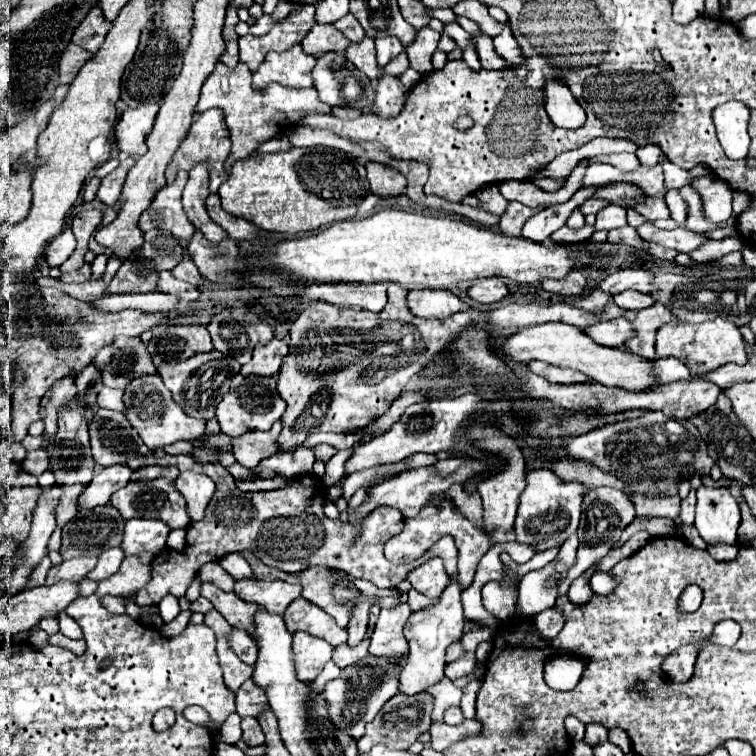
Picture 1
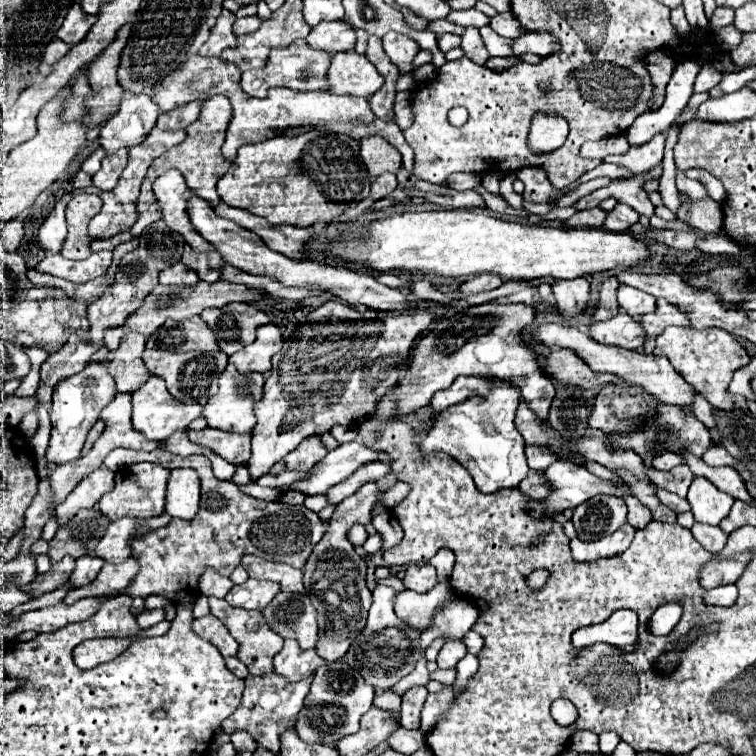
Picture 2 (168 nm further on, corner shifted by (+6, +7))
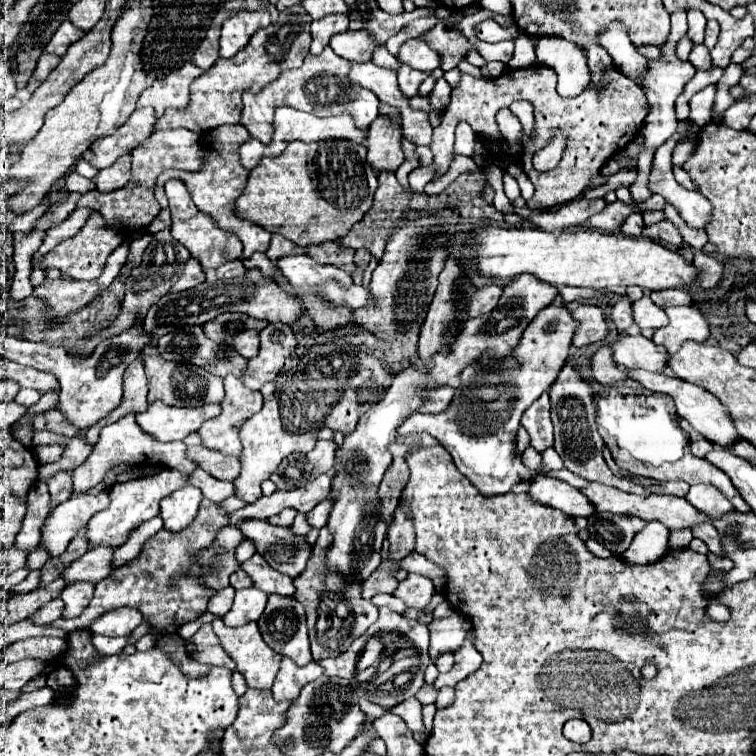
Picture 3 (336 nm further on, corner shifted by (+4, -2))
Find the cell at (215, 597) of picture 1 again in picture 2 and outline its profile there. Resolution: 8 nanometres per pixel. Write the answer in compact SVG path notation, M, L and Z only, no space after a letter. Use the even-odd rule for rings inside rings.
M210 597L210 613L214 617L218 617L230 631L230 635L234 635L234 639L238 641L238 659L248 667L248 671L252 675L266 675L272 671L272 659L274 655L282 649L284 639L278 637L274 631L270 631L264 615L260 611L246 611L246 609L234 609L230 605L226 605L224 599L216 599Z

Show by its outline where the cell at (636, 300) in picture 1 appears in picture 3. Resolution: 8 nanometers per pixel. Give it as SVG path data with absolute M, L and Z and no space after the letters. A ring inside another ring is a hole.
M648 296L632 302L632 314L640 330L656 330L668 324L668 316L664 314L664 310L658 308Z

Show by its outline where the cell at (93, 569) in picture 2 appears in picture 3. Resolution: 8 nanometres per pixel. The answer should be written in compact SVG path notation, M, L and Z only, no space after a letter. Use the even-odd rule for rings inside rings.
M72 582L64 588L62 600L66 604L64 608L64 618L76 618L84 606L88 606L88 602L92 600L94 594L94 584L92 582Z

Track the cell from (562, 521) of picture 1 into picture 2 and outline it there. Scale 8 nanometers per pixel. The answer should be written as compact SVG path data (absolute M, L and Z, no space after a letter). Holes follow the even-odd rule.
M558 459L546 471L546 479L552 483L552 493L544 501L544 509L556 509L562 513L564 509L574 509L588 501L590 497L598 495L632 495L626 483L616 485L614 481L600 479L592 475L582 465L572 463L570 459Z

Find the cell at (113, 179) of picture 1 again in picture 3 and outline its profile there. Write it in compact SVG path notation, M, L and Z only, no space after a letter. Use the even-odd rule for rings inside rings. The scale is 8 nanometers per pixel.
M130 156L120 158L110 168L104 168L94 178L94 184L100 192L114 192L118 188L124 188L130 178Z

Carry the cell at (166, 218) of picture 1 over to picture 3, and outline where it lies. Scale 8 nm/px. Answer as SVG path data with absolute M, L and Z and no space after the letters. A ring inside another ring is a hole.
M168 180L166 186L166 196L168 196L168 202L170 202L170 212L172 212L172 238L176 238L182 246L186 246L192 254L192 258L196 258L202 268L218 268L222 266L224 262L230 262L230 260L238 260L242 256L242 246L240 246L240 240L234 236L234 234L228 234L228 232L222 232L214 222L212 218L204 216L192 202L186 186L180 182L180 180Z

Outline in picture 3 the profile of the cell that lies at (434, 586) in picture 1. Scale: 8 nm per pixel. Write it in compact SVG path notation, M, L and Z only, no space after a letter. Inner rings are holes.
M408 574L408 578L400 582L394 594L410 608L424 608L434 594L434 584L420 574Z

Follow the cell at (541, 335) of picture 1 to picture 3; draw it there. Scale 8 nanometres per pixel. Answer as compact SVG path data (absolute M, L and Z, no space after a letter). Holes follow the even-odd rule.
M626 370L626 372L642 388L646 388L650 392L662 392L662 394L672 396L672 400L676 404L676 414L680 418L684 418L696 432L700 432L712 444L730 446L730 442L736 442L736 438L740 438L736 434L736 428L732 426L732 420L728 418L728 410L724 410L724 406L710 392L706 392L704 388L700 388L700 386L696 386L692 382L686 382L686 380L680 380L680 378L668 376L664 372L648 372L648 370Z

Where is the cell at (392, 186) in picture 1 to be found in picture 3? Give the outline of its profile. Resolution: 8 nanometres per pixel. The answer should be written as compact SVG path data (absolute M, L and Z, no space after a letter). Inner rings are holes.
M376 118L368 128L368 164L376 170L398 170L404 162L400 130L388 118Z

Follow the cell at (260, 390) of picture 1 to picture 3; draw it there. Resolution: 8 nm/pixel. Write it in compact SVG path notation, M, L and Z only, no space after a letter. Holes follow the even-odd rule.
M228 374L224 378L226 396L222 400L220 416L202 424L198 434L202 436L202 444L214 450L220 450L228 456L240 456L240 426L244 418L256 414L262 406L262 394L246 388L236 376Z

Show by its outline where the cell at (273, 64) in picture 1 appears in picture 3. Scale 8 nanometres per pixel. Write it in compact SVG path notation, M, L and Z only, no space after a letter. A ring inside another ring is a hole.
M326 46L326 50L322 50L322 54L318 54L318 56L308 54L300 68L292 68L292 70L282 72L276 80L266 84L258 94L250 94L250 92L242 94L244 108L242 108L240 124L246 126L250 136L258 138L260 142L270 142L272 140L274 108L276 106L292 106L296 110L312 112L316 116L338 114L340 110L346 108L348 114L352 114L352 118L356 118L356 126L368 128L372 124L372 120L378 116L380 100L370 90L364 90L360 86L352 86L352 82L348 82L348 66L350 66L350 62L336 56L330 46ZM344 78L346 78L346 88L342 88Z

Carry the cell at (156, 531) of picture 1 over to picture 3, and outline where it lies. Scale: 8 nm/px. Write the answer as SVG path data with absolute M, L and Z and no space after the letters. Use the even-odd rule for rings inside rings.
M96 546L90 548L82 558L72 562L68 570L64 570L64 580L66 584L86 580L92 584L102 582L114 572L114 548L112 546Z

